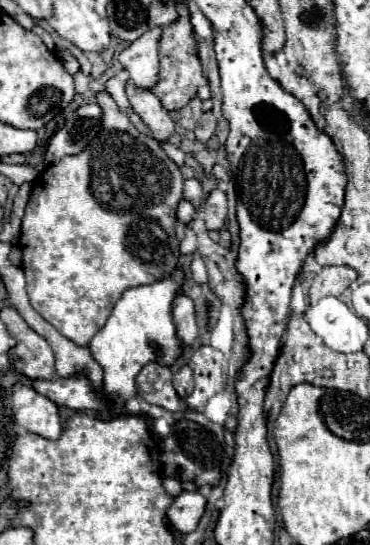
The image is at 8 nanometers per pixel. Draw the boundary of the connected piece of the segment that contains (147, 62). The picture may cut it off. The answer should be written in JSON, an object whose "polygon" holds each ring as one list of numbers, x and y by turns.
{"polygon":[[159,27,149,29,139,39,135,39,127,49,119,53,119,63,127,71,127,83,141,89,153,89,159,81]]}

